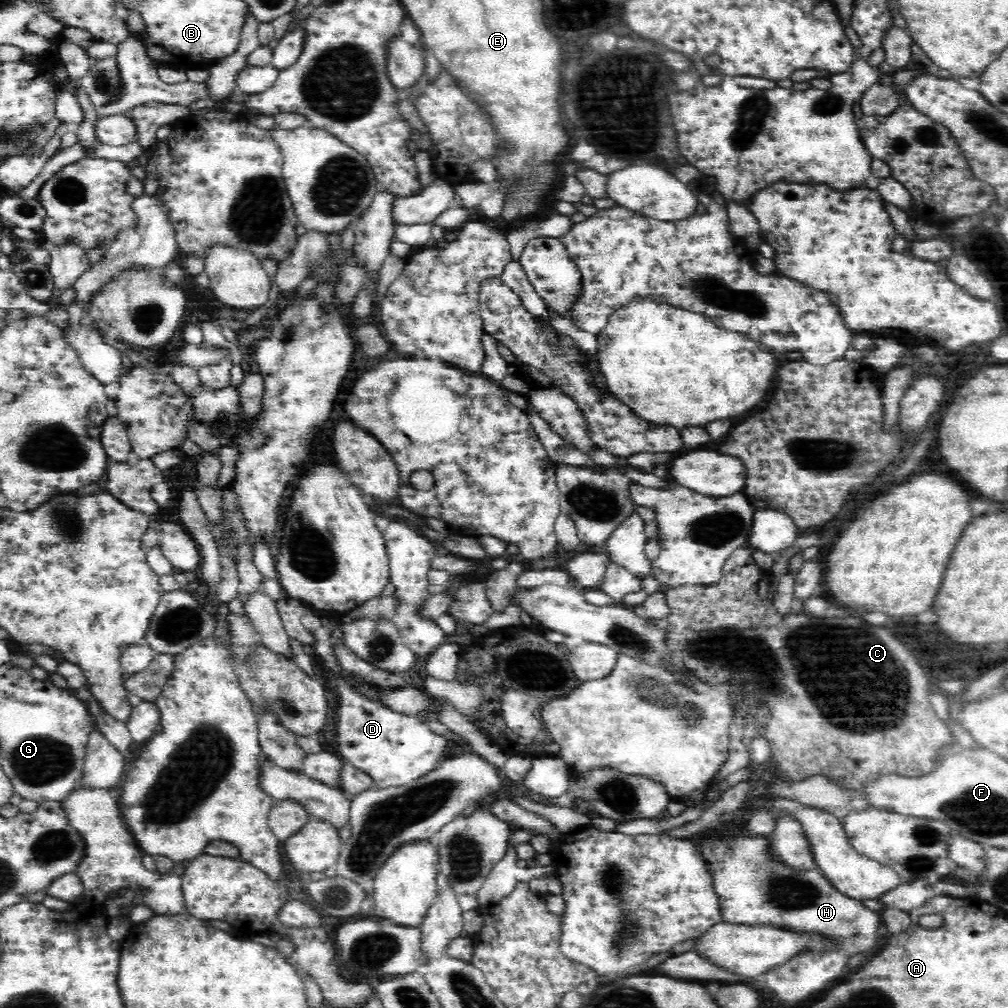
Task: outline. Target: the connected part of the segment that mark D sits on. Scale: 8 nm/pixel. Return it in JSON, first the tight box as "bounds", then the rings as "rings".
{"bounds":[314,632,446,788],"rings":[[[316,632],[314,650],[320,654],[340,695],[337,741],[340,756],[363,770],[373,780],[373,788],[390,788],[408,784],[434,771],[444,760],[446,738],[432,732],[416,715],[402,715],[386,705],[362,695],[342,678],[342,668],[334,654],[332,639]]]}

